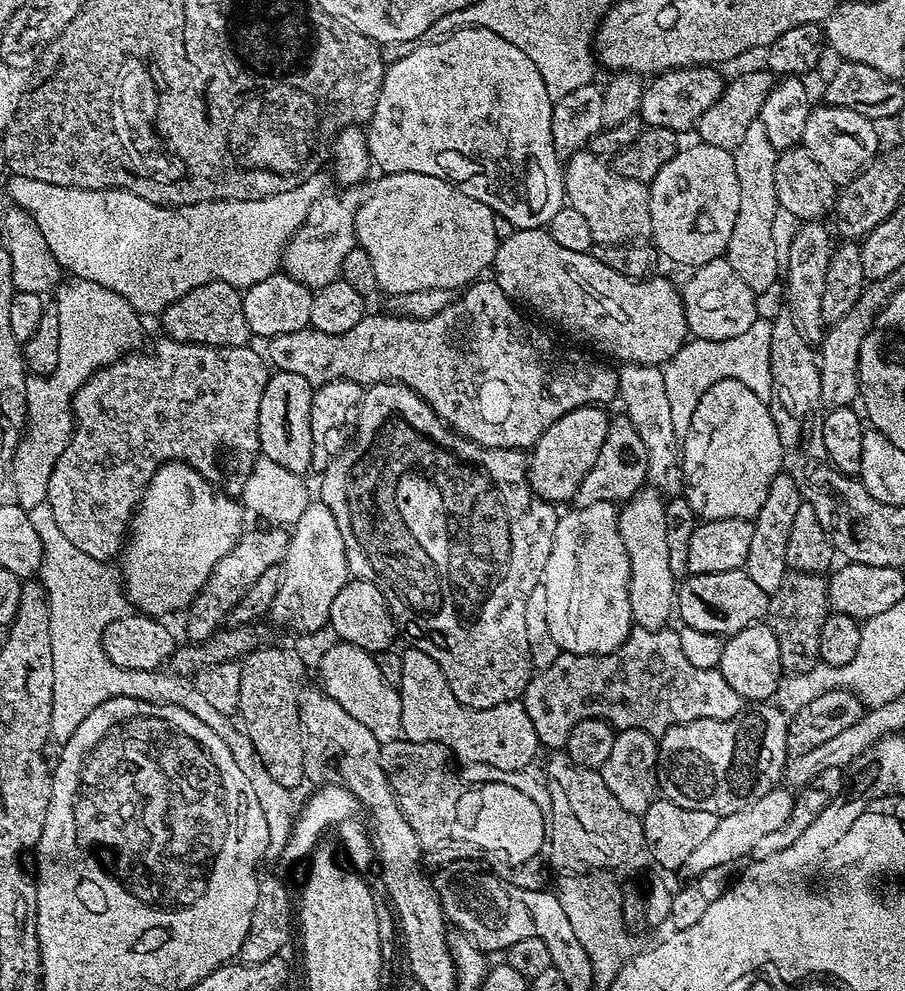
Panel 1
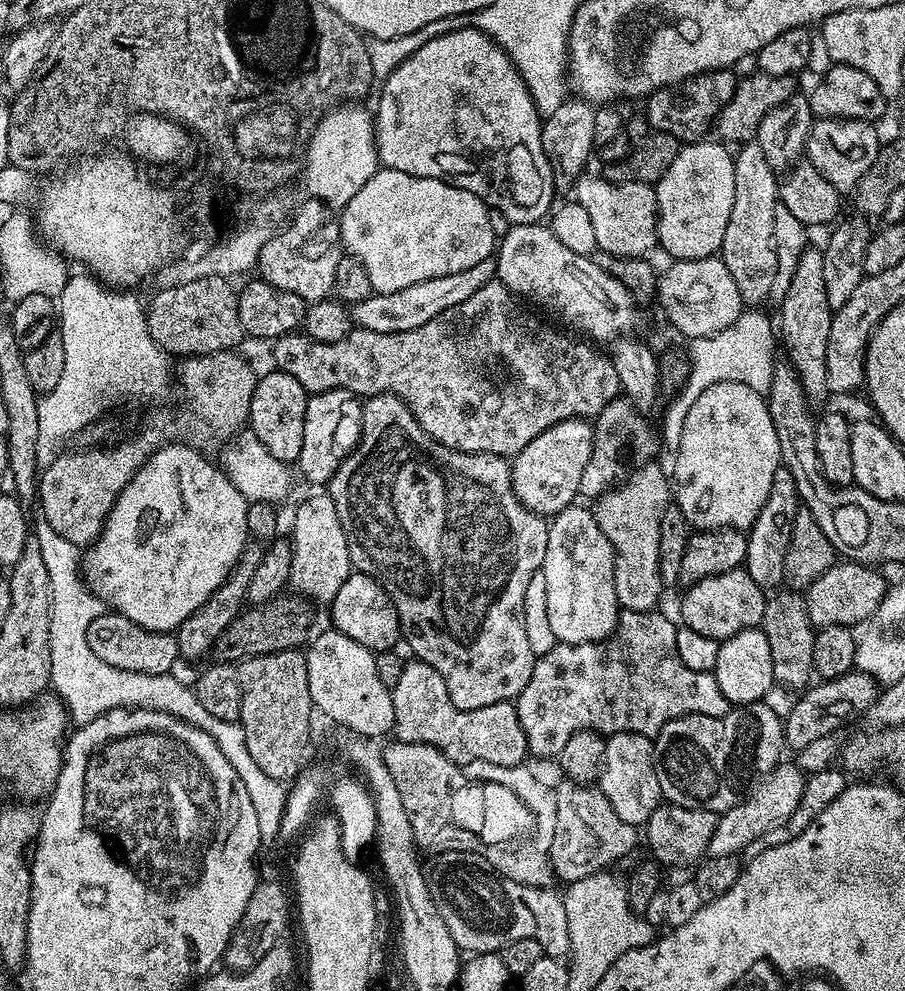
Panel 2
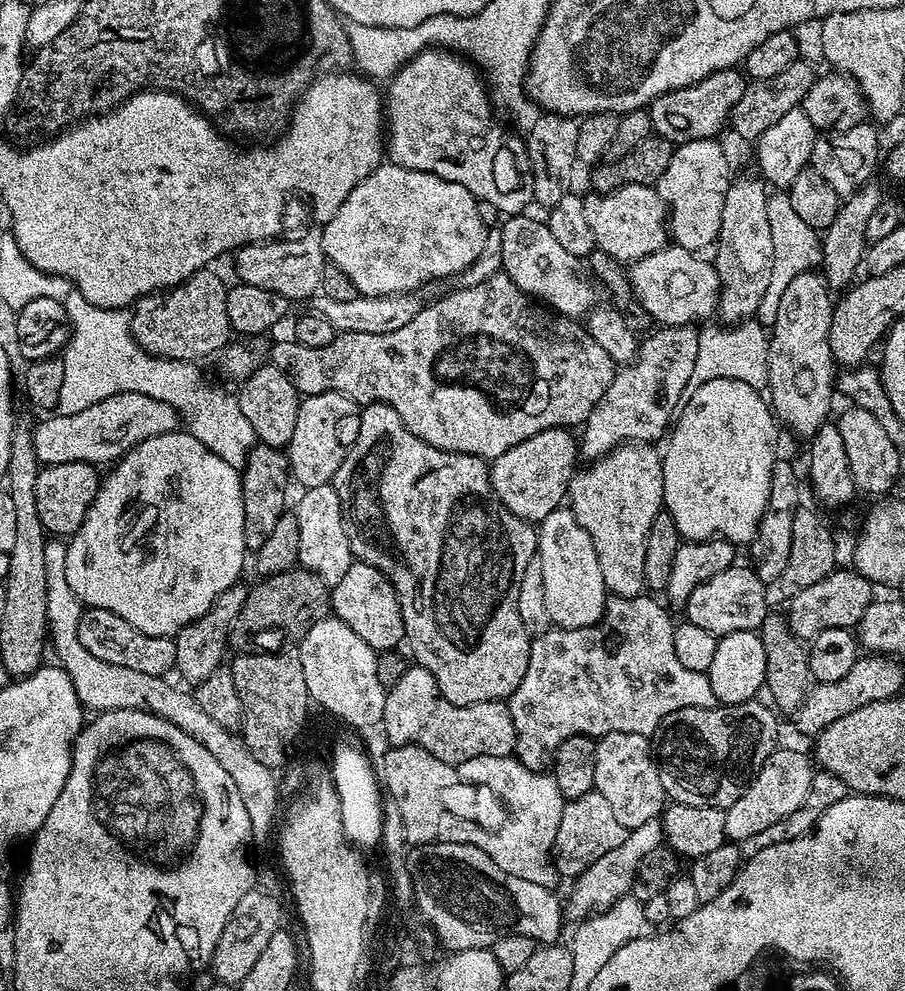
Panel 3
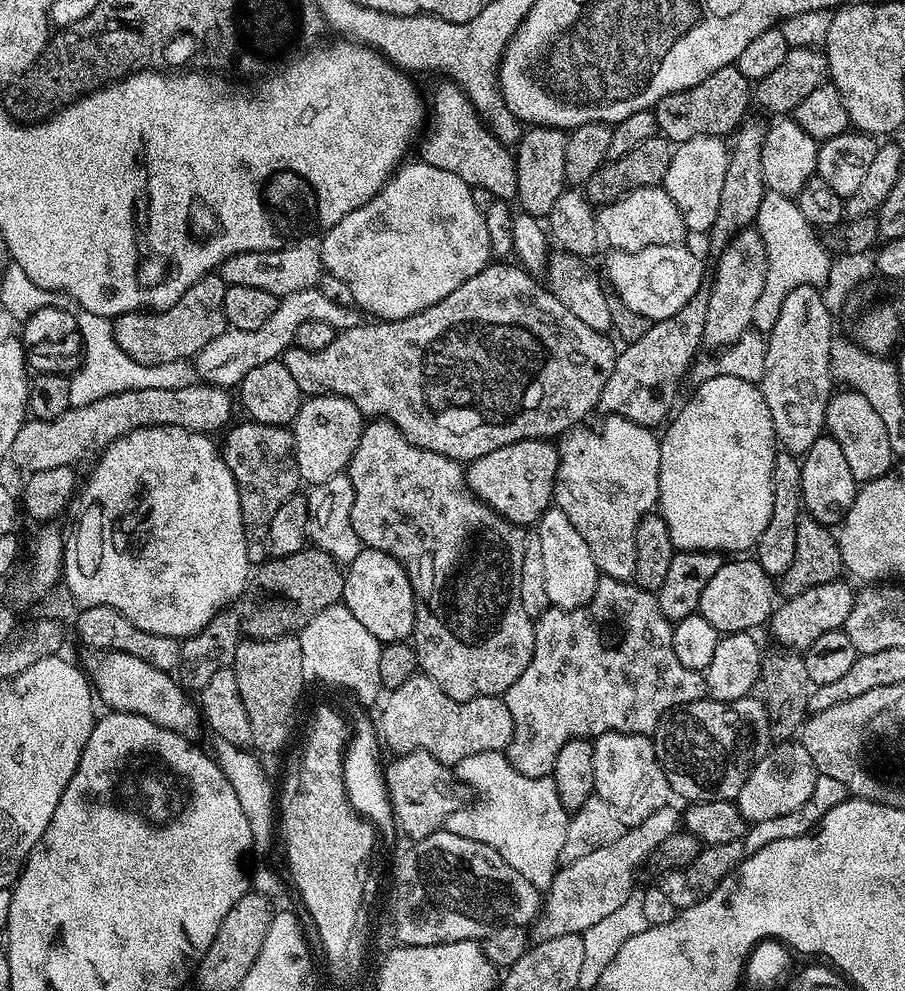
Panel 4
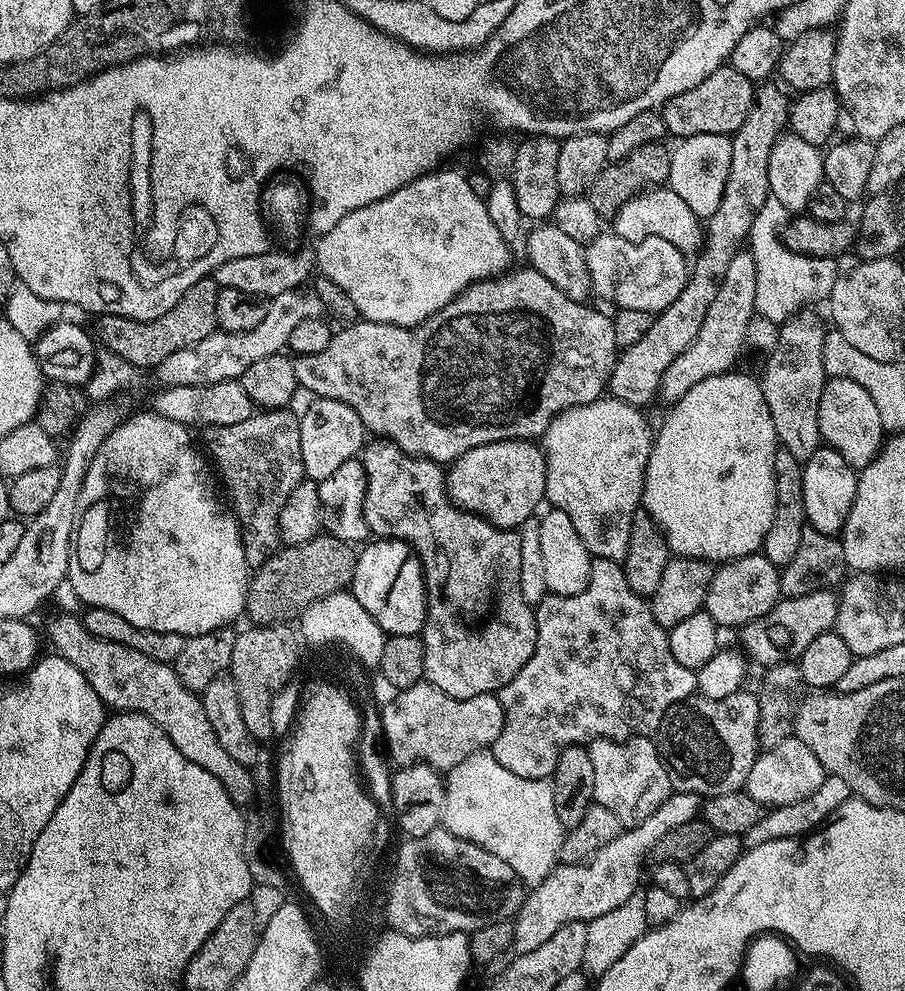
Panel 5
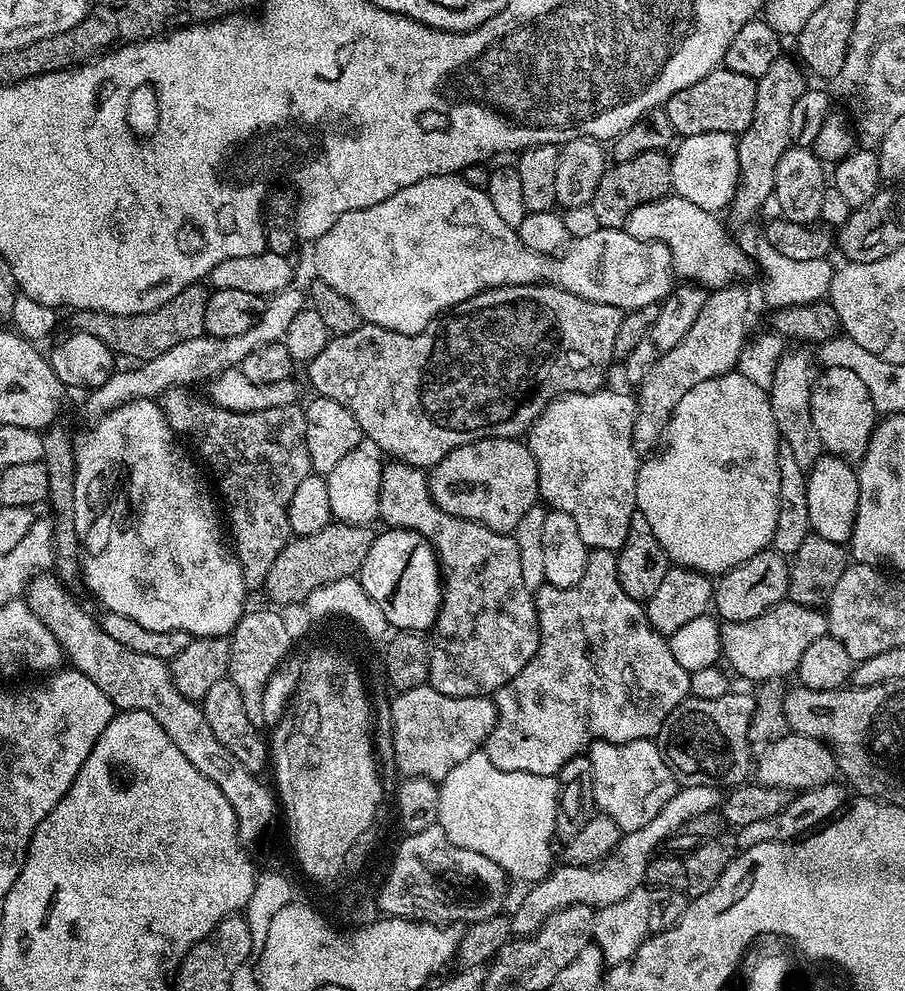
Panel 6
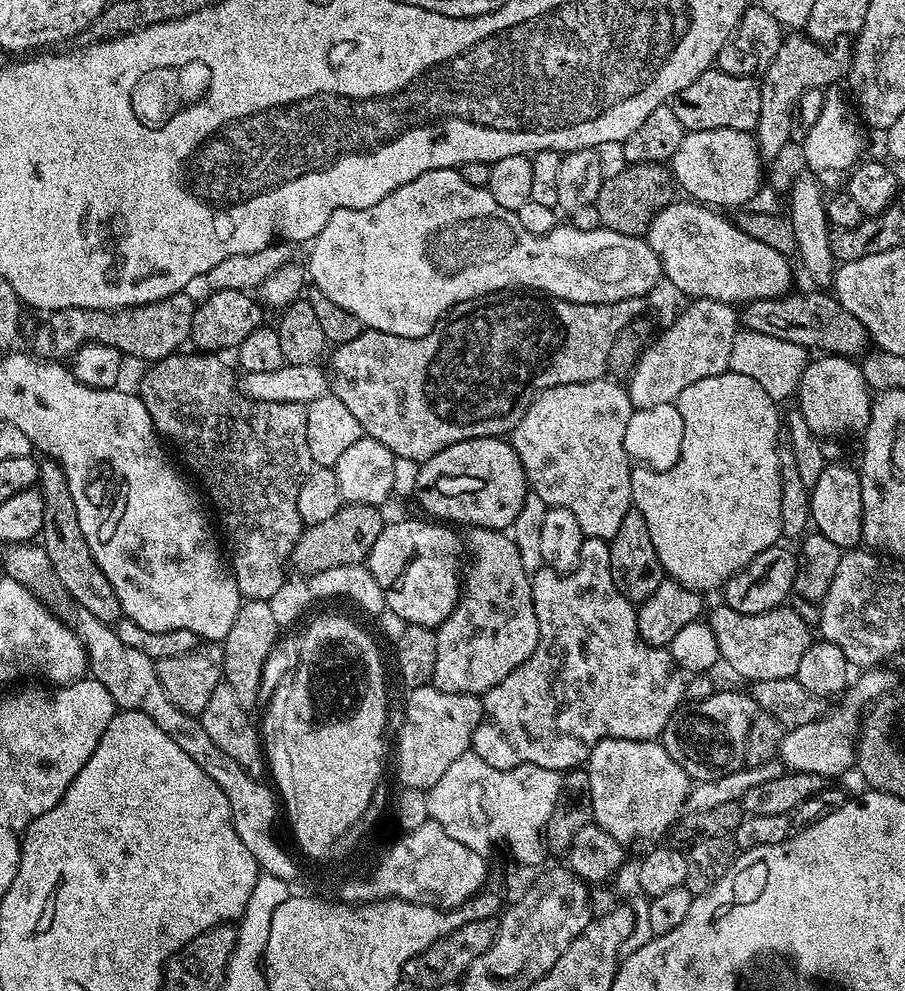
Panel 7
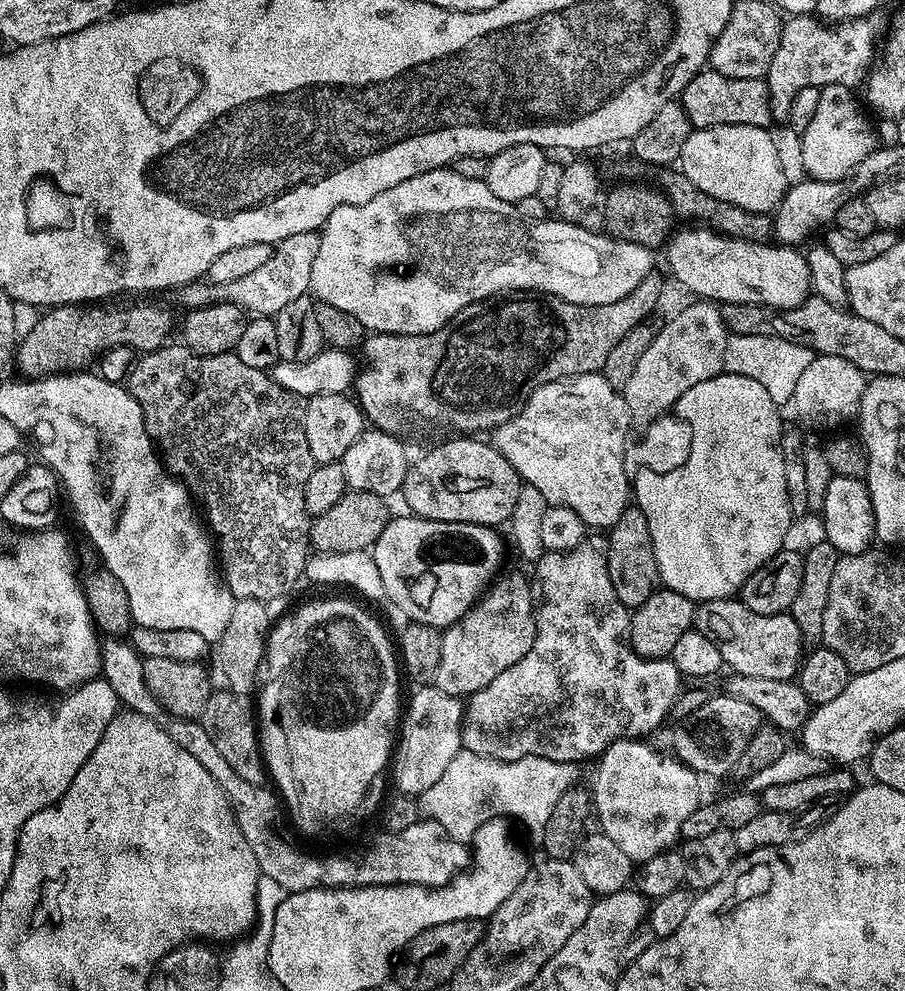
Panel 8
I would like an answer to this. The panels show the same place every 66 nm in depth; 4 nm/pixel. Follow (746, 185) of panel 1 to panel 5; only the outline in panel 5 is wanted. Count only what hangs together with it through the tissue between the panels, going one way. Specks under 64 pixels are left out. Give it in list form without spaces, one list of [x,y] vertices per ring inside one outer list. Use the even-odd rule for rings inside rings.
[[[741,250],[730,258],[730,266],[726,266],[726,274],[720,280],[718,294],[714,294],[714,302],[710,302],[710,310],[706,310],[706,318],[702,321],[702,330],[698,330],[698,338],[674,362],[670,362],[670,367],[666,369],[666,374],[662,374],[660,383],[659,399],[665,400],[665,405],[676,404],[690,390],[690,386],[698,386],[711,376],[721,376],[723,372],[731,372],[737,367],[736,359],[740,356],[740,351],[744,348],[744,339],[748,336],[748,327],[754,321],[754,294],[755,294],[755,262],[748,250]]]

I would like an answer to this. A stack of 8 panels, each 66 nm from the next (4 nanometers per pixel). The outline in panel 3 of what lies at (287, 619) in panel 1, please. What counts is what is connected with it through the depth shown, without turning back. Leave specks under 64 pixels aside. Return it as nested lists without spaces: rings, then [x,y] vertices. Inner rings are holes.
[[[332,484],[305,488],[299,494],[301,495],[300,501],[296,504],[294,515],[299,528],[298,554],[300,555],[300,564],[307,568],[308,571],[318,574],[330,586],[342,582],[342,574],[346,574],[346,570],[350,570],[350,566],[354,563],[354,557],[352,547],[348,541],[348,526],[340,496]]]

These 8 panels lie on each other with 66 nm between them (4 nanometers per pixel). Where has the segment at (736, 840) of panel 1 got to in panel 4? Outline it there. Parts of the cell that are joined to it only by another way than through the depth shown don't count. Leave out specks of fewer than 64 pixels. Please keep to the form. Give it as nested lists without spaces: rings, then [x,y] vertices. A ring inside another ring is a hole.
[[[799,742],[777,743],[757,759],[734,803],[749,825],[766,822],[766,818],[790,814],[790,810],[798,810],[798,806],[802,806],[806,798],[810,798],[817,775],[810,754],[806,754]]]

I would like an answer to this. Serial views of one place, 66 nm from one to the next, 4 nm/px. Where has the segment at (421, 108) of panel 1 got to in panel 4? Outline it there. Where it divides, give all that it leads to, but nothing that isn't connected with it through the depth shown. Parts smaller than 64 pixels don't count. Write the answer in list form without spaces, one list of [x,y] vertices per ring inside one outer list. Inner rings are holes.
[[[448,78],[441,80],[441,84],[432,92],[432,100],[430,96],[430,115],[426,120],[426,131],[419,141],[419,159],[430,166],[438,166],[438,170],[458,174],[458,178],[471,187],[490,190],[494,197],[511,201],[520,187],[513,149],[490,134],[476,113],[476,105],[459,84]]]

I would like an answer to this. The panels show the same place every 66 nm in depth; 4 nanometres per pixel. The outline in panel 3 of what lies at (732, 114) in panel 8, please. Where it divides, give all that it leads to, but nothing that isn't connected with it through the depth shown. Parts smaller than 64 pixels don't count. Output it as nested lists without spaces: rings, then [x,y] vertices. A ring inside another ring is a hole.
[[[739,67],[723,68],[690,86],[670,90],[652,101],[648,108],[652,131],[676,146],[719,137],[719,132],[729,127],[734,106],[738,106],[745,91],[746,76]]]

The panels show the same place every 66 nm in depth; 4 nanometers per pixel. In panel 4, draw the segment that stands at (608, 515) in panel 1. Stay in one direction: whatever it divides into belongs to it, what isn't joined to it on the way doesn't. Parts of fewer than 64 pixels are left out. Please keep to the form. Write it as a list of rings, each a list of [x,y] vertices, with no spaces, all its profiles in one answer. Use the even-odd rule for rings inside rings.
[[[549,507],[541,514],[535,525],[534,534],[542,542],[542,562],[546,573],[546,598],[554,608],[583,608],[594,598],[594,590],[598,586],[601,573],[596,569],[594,554],[590,554],[590,546],[586,546],[586,538],[570,526],[570,518],[562,514],[558,507]]]

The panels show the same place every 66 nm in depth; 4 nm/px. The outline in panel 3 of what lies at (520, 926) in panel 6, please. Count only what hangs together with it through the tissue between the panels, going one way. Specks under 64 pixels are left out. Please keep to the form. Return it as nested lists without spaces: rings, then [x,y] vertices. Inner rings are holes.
[[[658,818],[648,820],[642,826],[631,829],[625,842],[622,842],[617,849],[602,855],[580,876],[575,877],[571,883],[573,886],[568,900],[566,896],[565,917],[572,922],[588,919],[594,912],[604,912],[614,902],[629,895],[632,891],[634,870],[638,868],[638,863],[642,862],[643,855],[650,854],[651,850],[661,847],[663,838],[663,823]]]

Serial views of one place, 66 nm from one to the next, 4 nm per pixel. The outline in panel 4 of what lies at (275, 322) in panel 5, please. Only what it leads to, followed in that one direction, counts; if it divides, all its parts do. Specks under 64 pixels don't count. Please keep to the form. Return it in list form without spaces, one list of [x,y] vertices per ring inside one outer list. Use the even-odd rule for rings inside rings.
[[[319,287],[307,288],[306,290],[294,290],[294,294],[279,297],[273,314],[269,321],[257,330],[238,330],[227,328],[205,347],[193,359],[193,371],[195,375],[211,387],[234,388],[242,378],[255,366],[279,359],[285,349],[295,343],[298,328],[303,322],[325,322],[336,331],[352,329],[362,322],[362,314],[355,307],[340,306],[320,292]]]

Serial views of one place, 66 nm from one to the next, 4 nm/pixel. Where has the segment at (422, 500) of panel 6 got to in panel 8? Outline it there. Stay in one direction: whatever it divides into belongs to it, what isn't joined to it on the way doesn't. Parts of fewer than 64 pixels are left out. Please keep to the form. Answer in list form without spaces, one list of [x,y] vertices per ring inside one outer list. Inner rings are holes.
[[[516,584],[495,588],[458,622],[443,629],[442,658],[438,658],[434,681],[438,690],[461,698],[472,696],[502,674],[502,670],[514,666],[526,654],[526,650],[530,650],[536,637],[533,597],[531,600],[524,596],[523,590]]]

